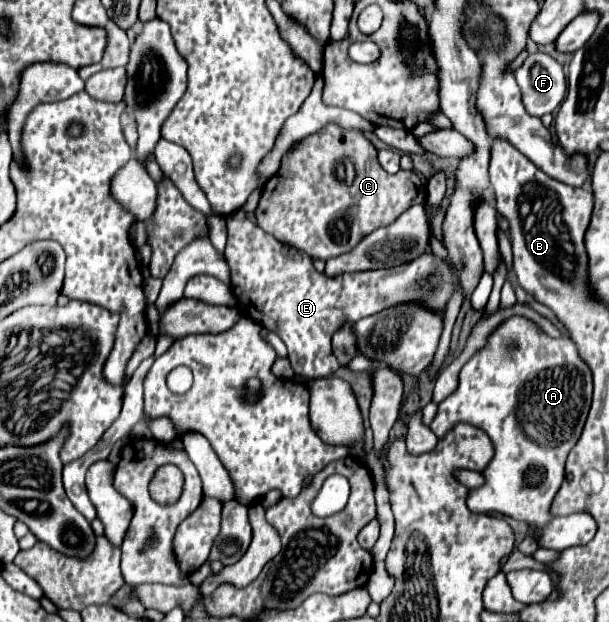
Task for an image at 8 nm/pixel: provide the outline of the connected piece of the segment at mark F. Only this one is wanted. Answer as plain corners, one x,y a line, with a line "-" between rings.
527,57
523,61
523,65
515,71
515,79
517,79
517,85
523,93
525,109
535,117
543,117
545,113
553,113
567,95
567,79
565,79
563,67
553,57

